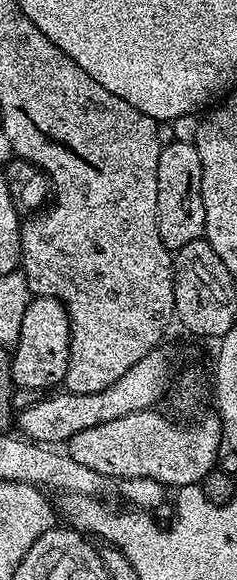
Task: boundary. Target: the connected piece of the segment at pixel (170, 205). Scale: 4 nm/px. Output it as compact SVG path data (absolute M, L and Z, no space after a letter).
M176 140L160 148L157 167L157 223L165 247L172 251L204 236L205 203L201 199L201 155L197 155L194 144Z

